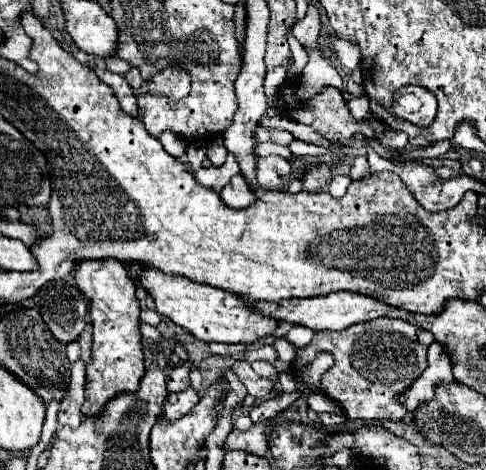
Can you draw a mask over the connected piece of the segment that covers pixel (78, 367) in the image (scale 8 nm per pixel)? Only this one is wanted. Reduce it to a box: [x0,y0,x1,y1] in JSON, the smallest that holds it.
[57,361,85,427]

